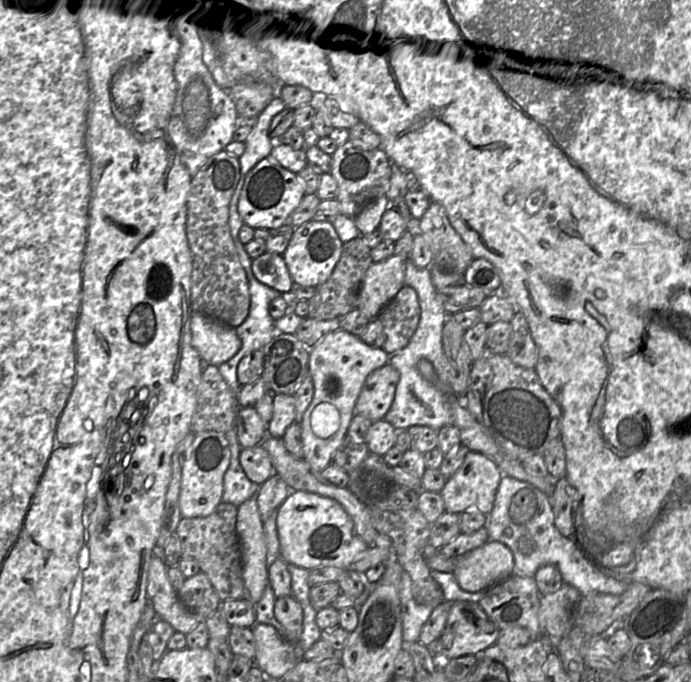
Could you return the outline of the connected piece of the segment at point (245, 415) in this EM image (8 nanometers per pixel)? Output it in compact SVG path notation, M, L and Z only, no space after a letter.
M255 407L239 408L236 433L241 448L254 447L260 445L268 436L267 424L263 422Z

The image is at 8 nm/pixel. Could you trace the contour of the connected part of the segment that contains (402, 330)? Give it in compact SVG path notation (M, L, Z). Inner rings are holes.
M407 285L384 306L377 319L385 334L382 348L389 355L400 351L409 343L418 327L420 314L417 292Z

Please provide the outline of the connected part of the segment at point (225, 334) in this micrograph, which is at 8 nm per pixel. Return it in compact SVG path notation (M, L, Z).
M196 312L191 315L191 335L201 359L216 367L234 357L242 345L234 328Z

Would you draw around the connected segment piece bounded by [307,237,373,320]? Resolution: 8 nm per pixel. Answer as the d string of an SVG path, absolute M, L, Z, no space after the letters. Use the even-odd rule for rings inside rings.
M362 237L354 238L342 246L342 254L331 276L318 286L315 295L308 300L308 316L317 320L340 320L347 313L358 307L358 298L364 276L372 265L371 248Z

